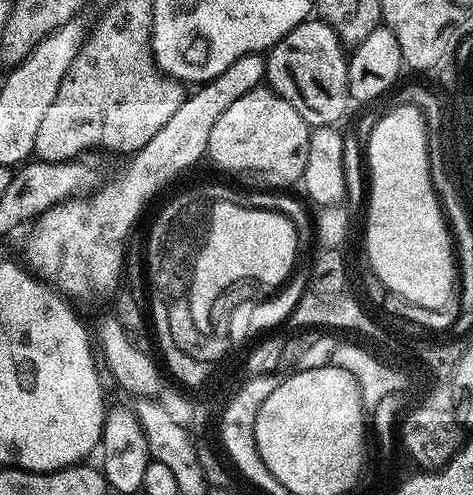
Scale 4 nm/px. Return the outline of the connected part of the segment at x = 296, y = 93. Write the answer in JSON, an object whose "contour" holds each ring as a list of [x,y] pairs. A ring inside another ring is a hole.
{"contour":[[[309,19],[303,21],[294,31],[290,31],[276,45],[266,53],[266,85],[272,89],[302,119],[309,127],[317,125],[336,125],[339,117],[343,115],[344,108],[350,105],[348,96],[348,57],[346,56],[345,46],[341,45],[340,40],[336,37],[334,30],[319,19]]]}

